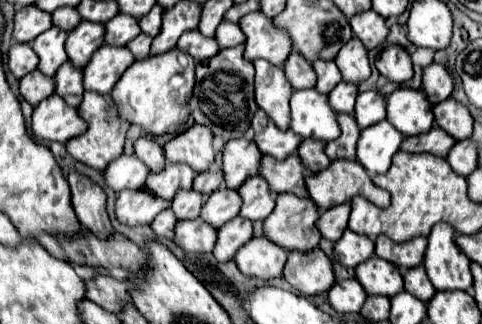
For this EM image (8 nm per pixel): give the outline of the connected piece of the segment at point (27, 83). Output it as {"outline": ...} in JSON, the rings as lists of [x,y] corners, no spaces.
{"outline":[[[33,70],[19,80],[19,94],[31,106],[37,106],[41,100],[45,100],[53,94],[53,78],[45,78],[45,76],[41,76],[39,70]]]}

